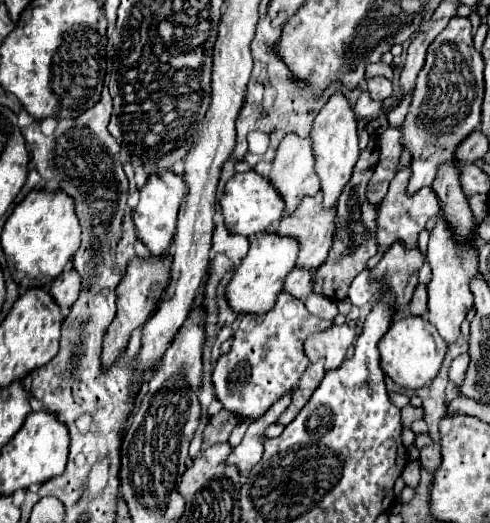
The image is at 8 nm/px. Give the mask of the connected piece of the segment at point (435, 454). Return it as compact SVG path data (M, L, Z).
M432 446L432 448L424 448L420 450L420 462L422 462L422 468L428 472L428 474L434 474L442 462L442 454L440 454L440 448L438 446Z

